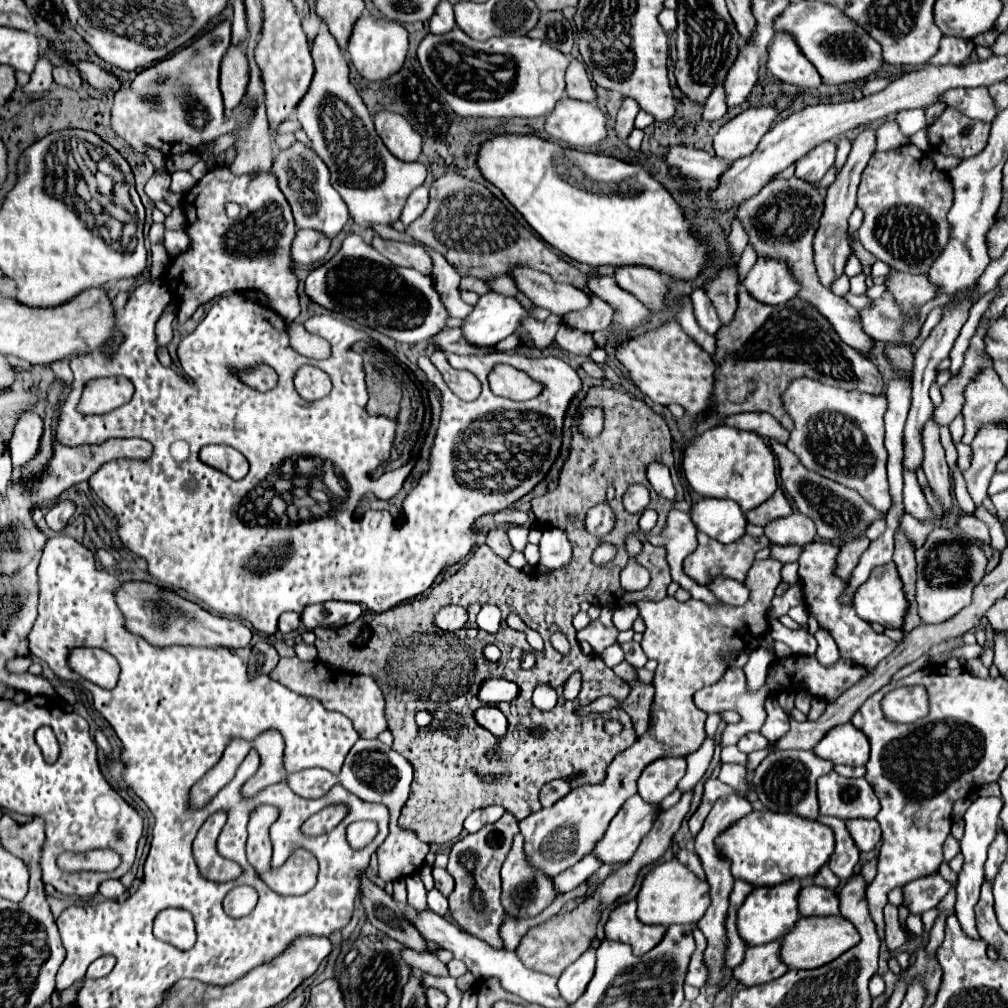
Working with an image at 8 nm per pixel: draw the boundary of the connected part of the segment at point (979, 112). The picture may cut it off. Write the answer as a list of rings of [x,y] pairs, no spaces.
[[[984,86],[978,88],[950,88],[938,96],[942,104],[948,108],[956,108],[964,116],[980,122],[992,122],[992,116],[998,112],[992,108],[992,98]]]

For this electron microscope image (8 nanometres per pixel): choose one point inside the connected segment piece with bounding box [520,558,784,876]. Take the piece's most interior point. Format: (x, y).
(691, 641)

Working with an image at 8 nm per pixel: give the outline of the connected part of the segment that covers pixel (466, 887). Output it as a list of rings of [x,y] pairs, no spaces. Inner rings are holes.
[[[506,812],[496,824],[486,824],[476,834],[468,834],[458,840],[452,846],[448,860],[448,872],[456,882],[454,892],[448,896],[450,916],[460,928],[464,928],[464,932],[470,932],[472,936],[488,942],[494,948],[502,948],[498,930],[504,922],[504,908],[500,904],[500,868],[516,832],[518,820],[510,818],[510,814]]]

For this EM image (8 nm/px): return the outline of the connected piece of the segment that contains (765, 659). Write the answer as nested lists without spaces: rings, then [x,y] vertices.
[[[756,648],[746,666],[744,666],[744,674],[746,674],[746,682],[748,682],[748,690],[760,690],[766,684],[766,674],[768,674],[768,666],[772,664],[772,656],[768,654],[768,650],[764,648]]]

